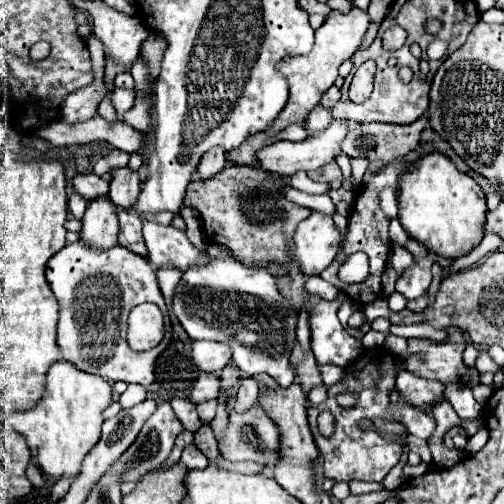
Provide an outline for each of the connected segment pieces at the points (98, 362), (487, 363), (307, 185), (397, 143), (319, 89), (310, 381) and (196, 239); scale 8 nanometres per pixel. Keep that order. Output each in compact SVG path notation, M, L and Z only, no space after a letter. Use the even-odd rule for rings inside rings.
M74 241L66 243L66 247L48 261L46 279L60 303L58 347L62 359L68 359L74 367L80 367L80 371L90 371L112 383L124 381L150 385L156 381L156 359L170 345L172 327L168 305L164 305L164 297L160 295L152 263L120 245L92 251L88 243ZM140 303L156 303L166 319L166 337L162 345L146 353L134 353L126 343L128 313Z
M480 351L479 356L475 364L476 369L479 373L490 372L495 374L501 369L488 355L487 351Z
M299 171L292 177L284 177L284 181L291 187L310 195L327 194L330 189L327 183L313 182L304 171Z
M420 117L418 121L410 125L386 125L386 123L350 123L348 135L344 137L344 143L340 143L340 149L348 157L366 157L368 163L376 167L384 167L384 163L392 163L392 159L398 159L400 155L408 155L408 151L416 149L420 141L420 131L426 125L426 117Z
M350 7L348 13L340 13L340 11L332 11L324 25L320 29L316 29L316 43L312 47L310 53L306 55L288 55L288 59L282 59L278 63L278 71L288 79L290 85L290 99L286 109L280 113L280 117L274 121L272 129L260 133L260 135L252 135L250 139L246 139L240 147L236 147L234 151L228 153L228 163L230 165L254 165L256 163L256 151L262 149L264 141L270 137L276 137L286 125L292 123L304 123L306 115L320 103L320 97L324 95L324 91L328 87L332 87L334 79L338 77L338 67L350 59L354 55L354 51L360 47L366 31L370 27L370 15L358 7Z
M296 341L296 347L292 349L290 361L296 367L296 375L298 375L294 381L304 387L304 393L308 393L310 389L322 385L322 377L320 377L318 365L316 365L314 353L312 351L304 351L298 341Z
M180 207L178 211L182 215L182 219L186 221L186 235L190 239L190 243L194 243L194 247L198 249L206 249L206 243L204 243L204 237L202 237L202 229L200 229L200 215L192 211L192 207Z

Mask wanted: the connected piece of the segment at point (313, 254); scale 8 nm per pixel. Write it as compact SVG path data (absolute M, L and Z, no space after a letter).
M312 211L294 233L294 255L304 275L320 275L334 261L340 241L342 233L334 225L332 217Z

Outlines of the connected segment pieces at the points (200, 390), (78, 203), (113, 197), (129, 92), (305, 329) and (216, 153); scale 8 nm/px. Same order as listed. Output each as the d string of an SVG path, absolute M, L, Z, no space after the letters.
M202 373L200 379L196 381L196 387L192 389L190 401L200 403L208 399L216 399L220 391L220 373Z
M72 193L70 199L68 199L68 209L70 209L70 213L72 213L76 219L82 219L82 215L84 215L84 211L86 211L86 205L88 205L88 201L86 201L82 195L78 195L78 193Z
M128 167L110 171L112 181L110 181L110 201L116 207L130 209L132 203L136 201L136 195L140 193L140 175L138 171L132 171Z
M116 89L112 95L116 113L126 113L134 105L134 89Z
M308 307L302 309L300 317L298 317L298 339L302 343L304 349L310 347L310 325L308 325Z
M212 147L212 151L204 153L204 159L200 159L198 165L198 177L200 179L210 179L216 173L220 173L226 165L226 151L224 147Z

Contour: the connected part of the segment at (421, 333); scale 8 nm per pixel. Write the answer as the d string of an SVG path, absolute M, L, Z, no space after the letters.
M425 322L410 326L392 324L390 333L406 339L415 337L430 339L436 342L440 342L447 337L445 330L434 329Z

